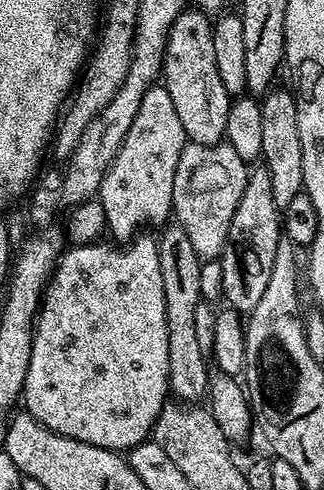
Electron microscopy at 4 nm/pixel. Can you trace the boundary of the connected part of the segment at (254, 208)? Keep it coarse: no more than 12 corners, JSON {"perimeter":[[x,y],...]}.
{"perimeter":[[248,173],[222,256],[223,298],[247,313],[273,272],[282,210]]}

